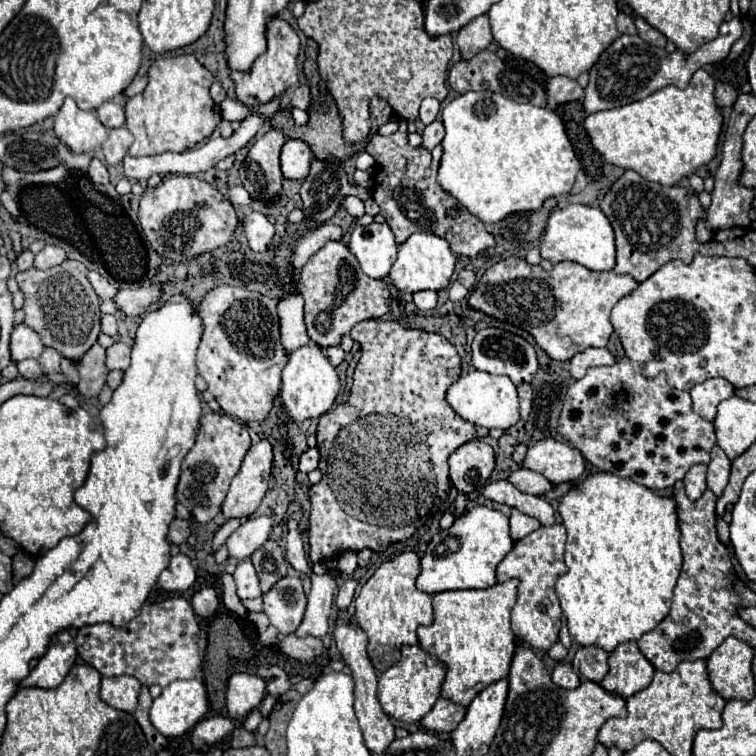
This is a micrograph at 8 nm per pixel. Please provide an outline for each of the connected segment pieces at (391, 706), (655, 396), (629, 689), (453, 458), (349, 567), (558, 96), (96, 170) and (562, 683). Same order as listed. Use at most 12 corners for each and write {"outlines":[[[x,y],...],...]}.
{"outlines":[[[402,646],[378,680],[382,710],[420,722],[446,678],[440,658]],[[626,360],[568,388],[558,432],[598,470],[672,488],[714,424]],[[636,642],[608,656],[600,686],[630,698],[652,682],[654,668]],[[474,438],[450,454],[458,492],[482,490],[494,470],[494,450]],[[348,550],[338,557],[337,568],[351,575],[358,563],[356,552]],[[566,76],[548,80],[548,106],[582,100],[584,88]],[[92,160],[88,176],[94,184],[108,184],[108,168],[100,160]],[[556,664],[552,682],[578,688],[580,678],[570,664]]]}

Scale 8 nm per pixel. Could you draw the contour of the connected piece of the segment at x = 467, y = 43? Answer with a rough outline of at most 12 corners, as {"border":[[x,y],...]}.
{"border":[[486,14],[456,36],[464,60],[492,42]]}

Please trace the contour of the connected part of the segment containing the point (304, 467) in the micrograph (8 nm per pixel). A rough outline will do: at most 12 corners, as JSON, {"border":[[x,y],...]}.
{"border":[[318,448],[300,454],[300,472],[312,472],[318,466]]}

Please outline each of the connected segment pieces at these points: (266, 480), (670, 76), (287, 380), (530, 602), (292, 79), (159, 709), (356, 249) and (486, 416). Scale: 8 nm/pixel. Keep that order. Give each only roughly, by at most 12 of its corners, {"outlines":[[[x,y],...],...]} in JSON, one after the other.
{"outlines":[[[262,438],[244,456],[222,504],[224,518],[252,516],[272,468]],[[740,18],[692,54],[622,34],[590,70],[586,114],[688,86],[724,60]],[[318,344],[298,348],[282,370],[284,412],[320,418],[340,392]],[[562,524],[518,540],[496,578],[518,578],[512,630],[548,650],[566,572]],[[272,18],[268,48],[248,74],[230,70],[236,98],[256,108],[298,84],[300,38]],[[198,678],[170,682],[150,708],[166,738],[208,714]],[[356,226],[348,246],[370,278],[386,278],[398,254],[390,226]],[[472,370],[448,404],[474,426],[506,430],[520,420],[510,378]]]}

